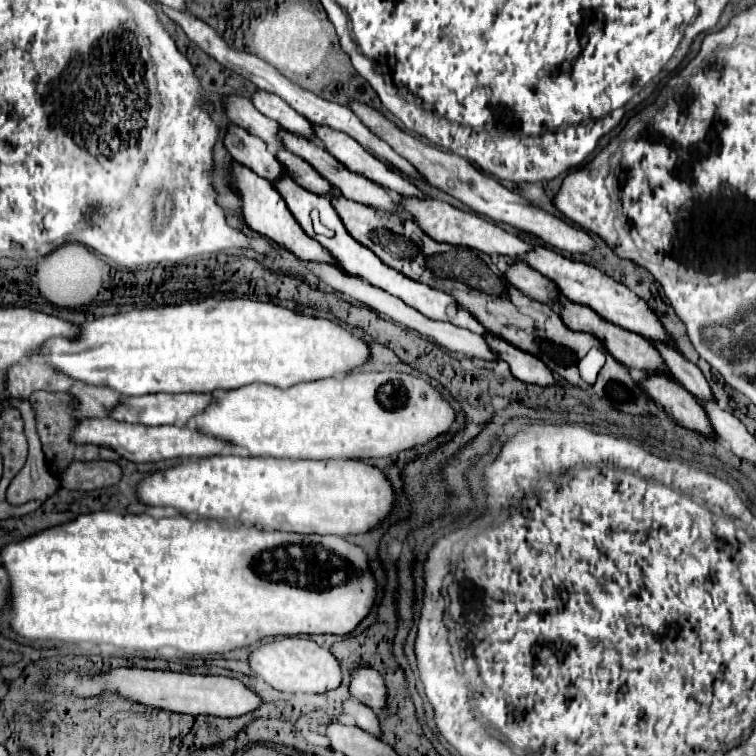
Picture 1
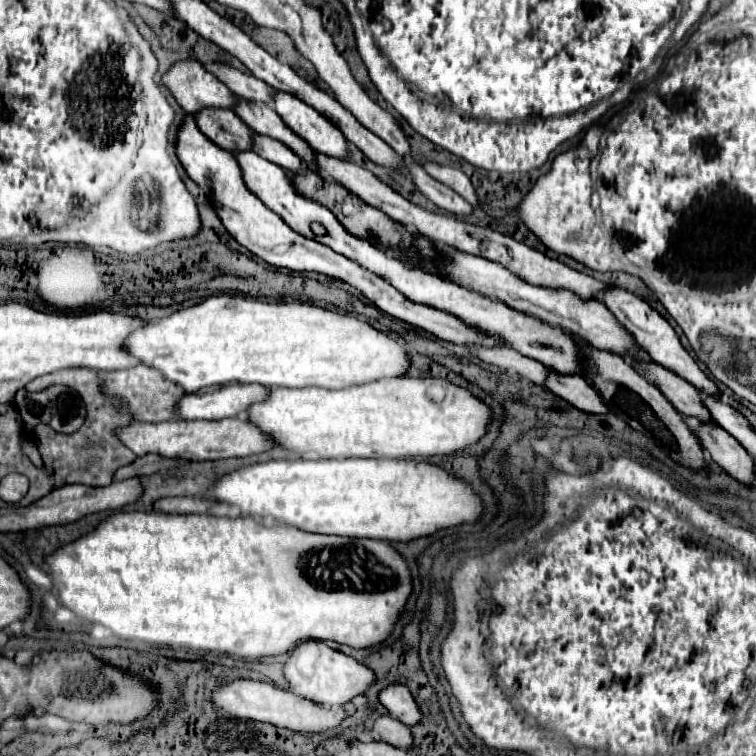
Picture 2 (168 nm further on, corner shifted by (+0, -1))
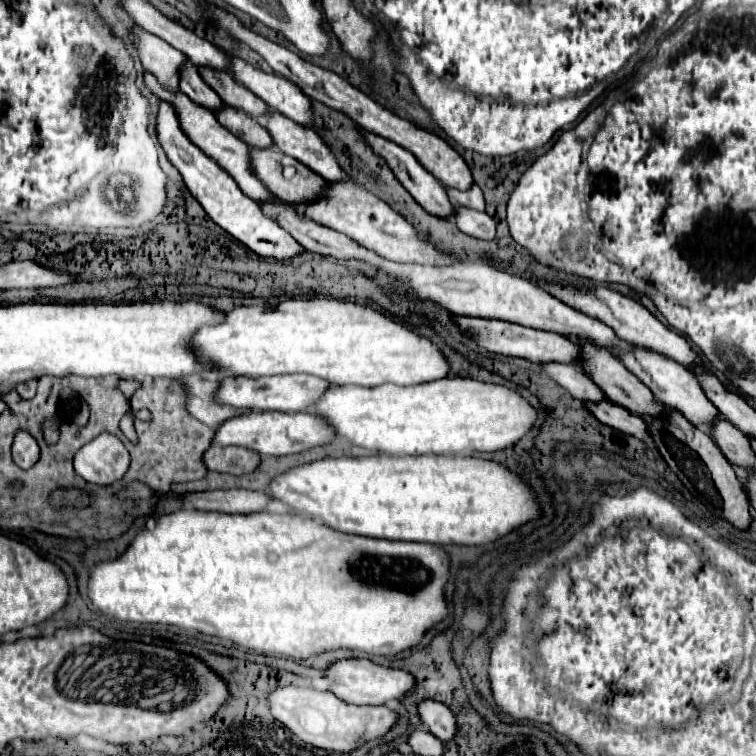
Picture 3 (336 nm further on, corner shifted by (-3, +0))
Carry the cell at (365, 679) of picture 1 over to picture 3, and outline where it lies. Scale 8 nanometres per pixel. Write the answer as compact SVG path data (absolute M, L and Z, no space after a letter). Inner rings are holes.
M424 700L424 702L420 702L418 712L422 716L422 722L430 728L430 732L436 738L440 738L442 742L454 740L454 736L458 732L456 714L446 704L434 702L434 700Z

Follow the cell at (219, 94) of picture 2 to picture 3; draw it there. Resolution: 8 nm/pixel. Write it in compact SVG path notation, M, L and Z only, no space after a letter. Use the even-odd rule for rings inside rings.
M140 26L132 28L134 46L138 50L138 58L144 68L154 72L162 84L172 90L178 90L178 68L186 60L186 56L174 48L170 48L164 40L154 34L142 30Z

